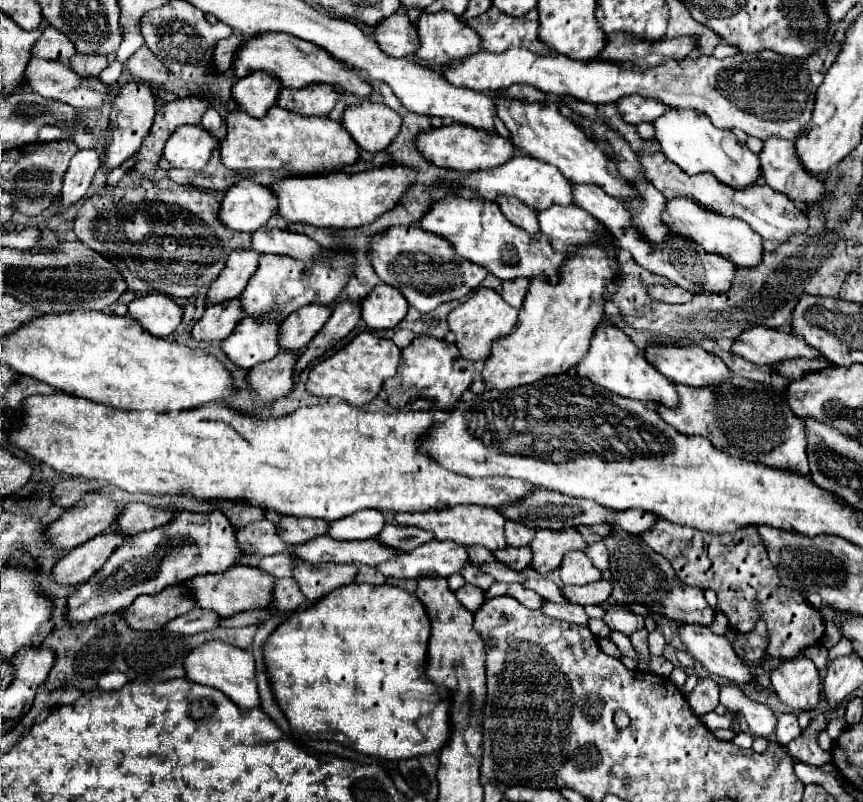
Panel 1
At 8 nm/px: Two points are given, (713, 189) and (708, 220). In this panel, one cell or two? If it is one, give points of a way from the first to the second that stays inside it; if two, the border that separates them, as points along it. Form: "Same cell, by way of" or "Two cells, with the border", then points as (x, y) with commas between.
Two cells, with the border (666, 199), (673, 199), (679, 196), (695, 199), (698, 203), (710, 208), (712, 211), (742, 219), (760, 237)

